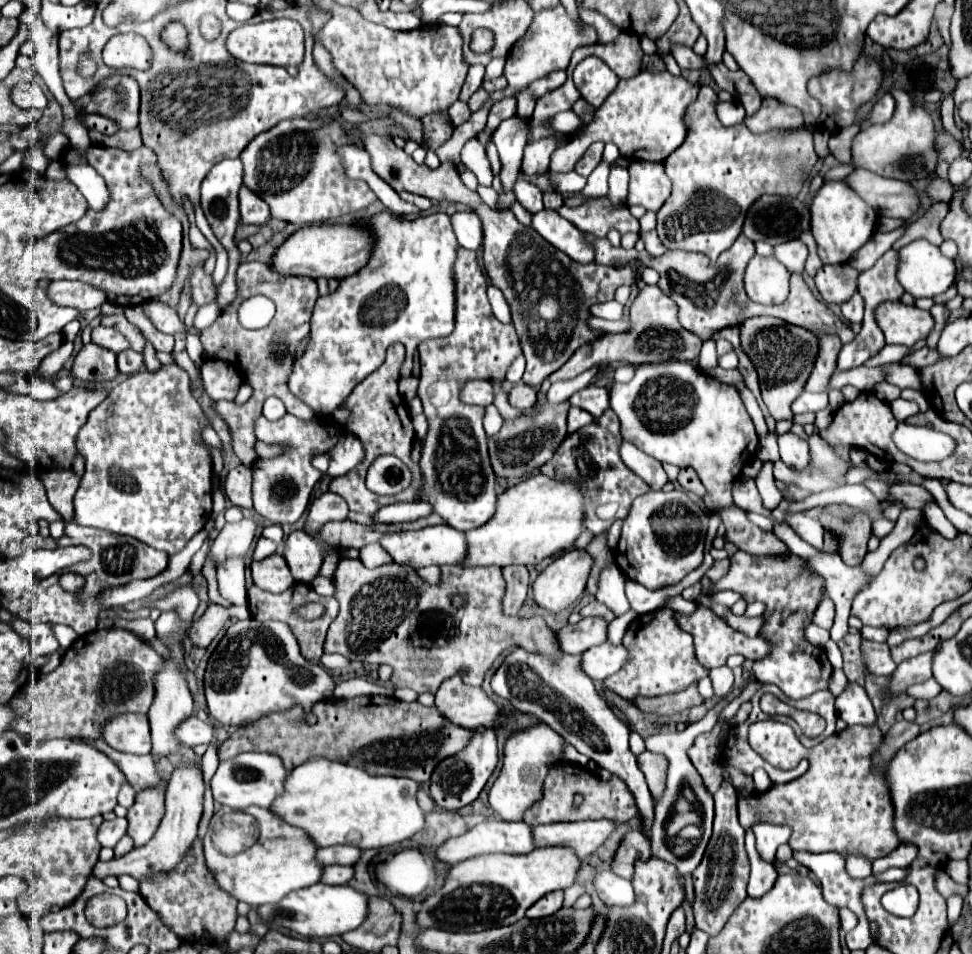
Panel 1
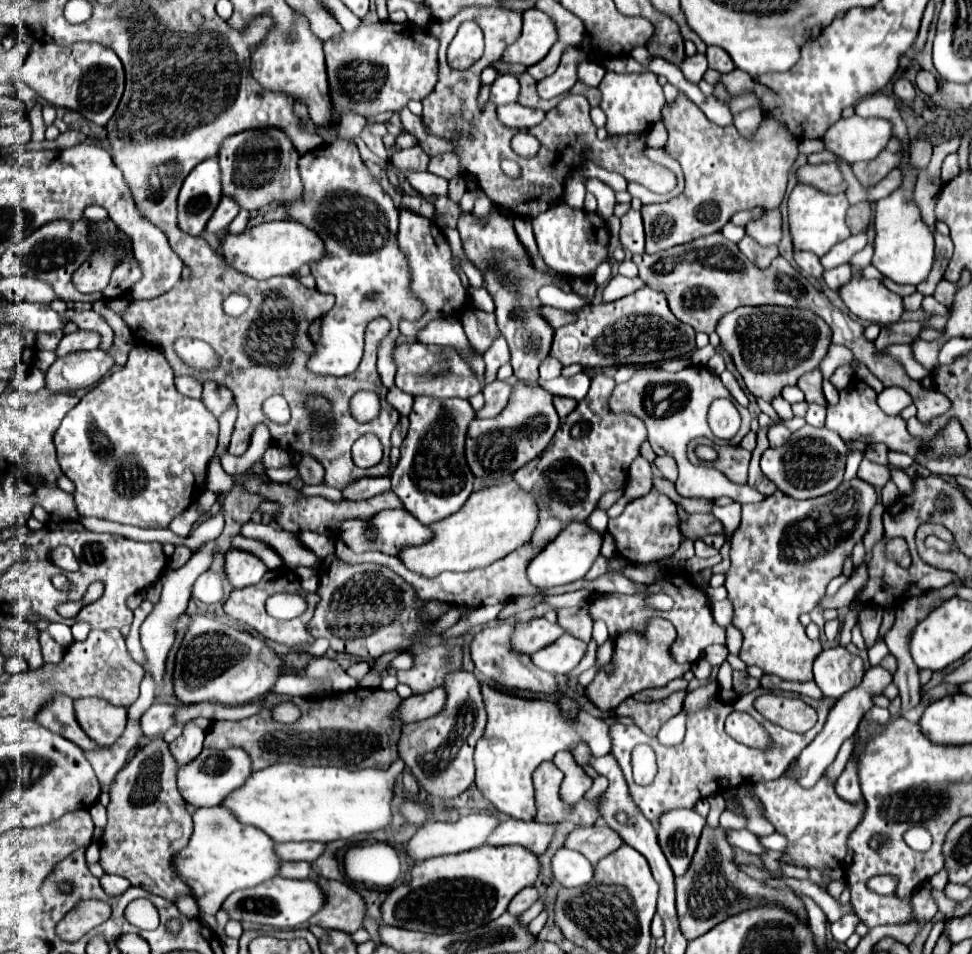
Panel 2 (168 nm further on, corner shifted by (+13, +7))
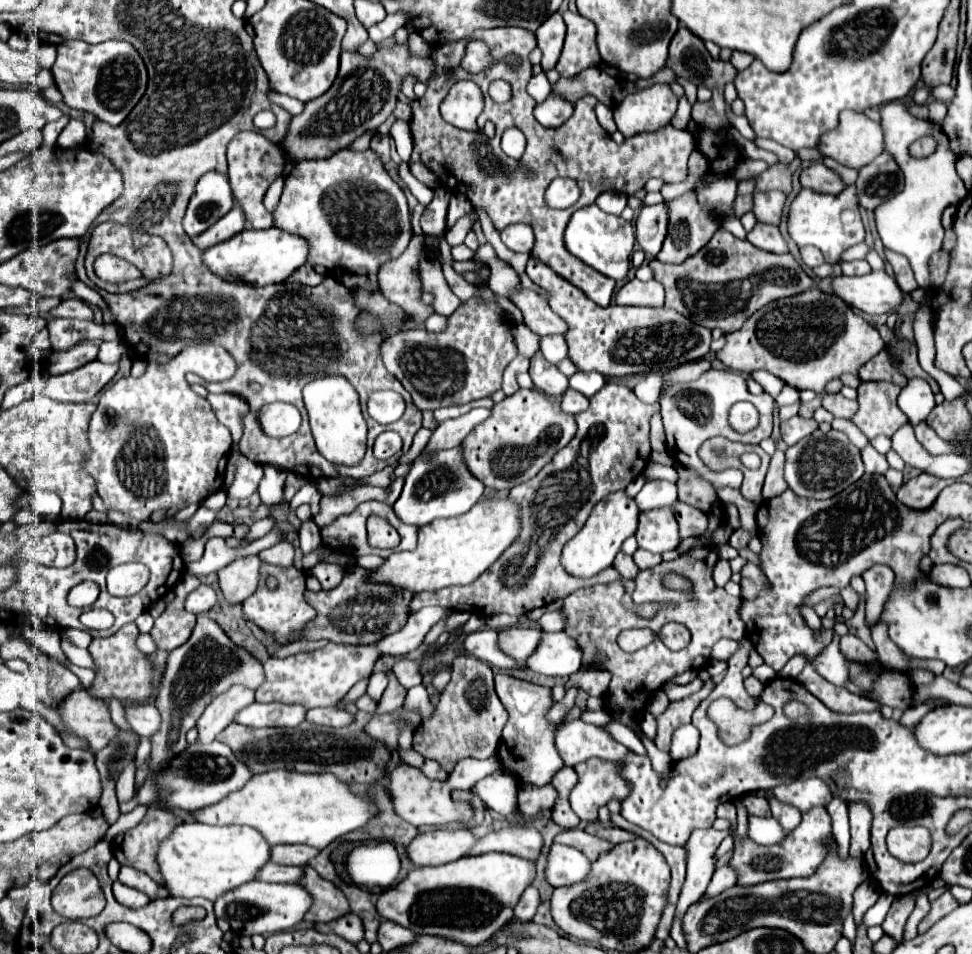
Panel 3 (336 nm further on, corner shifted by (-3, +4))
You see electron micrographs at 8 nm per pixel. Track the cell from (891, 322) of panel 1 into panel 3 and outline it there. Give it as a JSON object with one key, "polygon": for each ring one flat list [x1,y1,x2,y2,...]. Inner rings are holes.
{"polygon":[[872,270,864,276,834,276,832,288,836,296,866,314,890,314,902,302,896,280,884,270]]}

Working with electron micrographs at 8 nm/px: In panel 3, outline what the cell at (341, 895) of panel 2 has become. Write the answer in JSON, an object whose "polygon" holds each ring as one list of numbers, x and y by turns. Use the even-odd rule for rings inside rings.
{"polygon":[[308,864,304,866,304,882,300,882,304,890,312,894,312,910,304,914,304,920,314,924,314,922,330,922,346,912,350,912,346,896,332,886,332,882,322,880,316,870,312,870]]}

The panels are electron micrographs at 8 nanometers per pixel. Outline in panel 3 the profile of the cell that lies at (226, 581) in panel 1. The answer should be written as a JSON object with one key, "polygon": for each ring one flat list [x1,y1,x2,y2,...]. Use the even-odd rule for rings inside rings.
{"polygon":[[200,584,194,592,188,594,184,606,192,614,202,614,202,612,208,612,216,602,218,602,216,590,212,586,208,586,208,584]]}

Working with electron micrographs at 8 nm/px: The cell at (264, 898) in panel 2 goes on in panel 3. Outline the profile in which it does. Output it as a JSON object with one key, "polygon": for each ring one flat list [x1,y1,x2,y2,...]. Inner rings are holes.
{"polygon":[[244,882,244,886,230,890,224,898,214,902,216,918,226,918,230,928,236,934,274,934,282,930,290,930,294,924,302,922,304,914,310,910,312,898,298,884,268,884,268,882]]}

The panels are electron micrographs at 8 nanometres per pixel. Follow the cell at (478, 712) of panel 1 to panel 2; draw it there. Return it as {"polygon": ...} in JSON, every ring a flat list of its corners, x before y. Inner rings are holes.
{"polygon":[[436,687,426,693,412,695,402,703,402,719,406,723,414,723,414,721,424,721,432,715,438,715,444,709,444,699,446,699,444,687]]}

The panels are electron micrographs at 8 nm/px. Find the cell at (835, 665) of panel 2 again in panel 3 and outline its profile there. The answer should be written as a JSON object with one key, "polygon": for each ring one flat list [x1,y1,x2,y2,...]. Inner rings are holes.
{"polygon":[[834,636,832,644,826,646,814,660,812,660,812,666,816,668,816,672,826,678,828,682,832,682,834,686,844,686,848,678,848,666,846,666,846,656,840,652,840,646,838,646,840,638]]}

